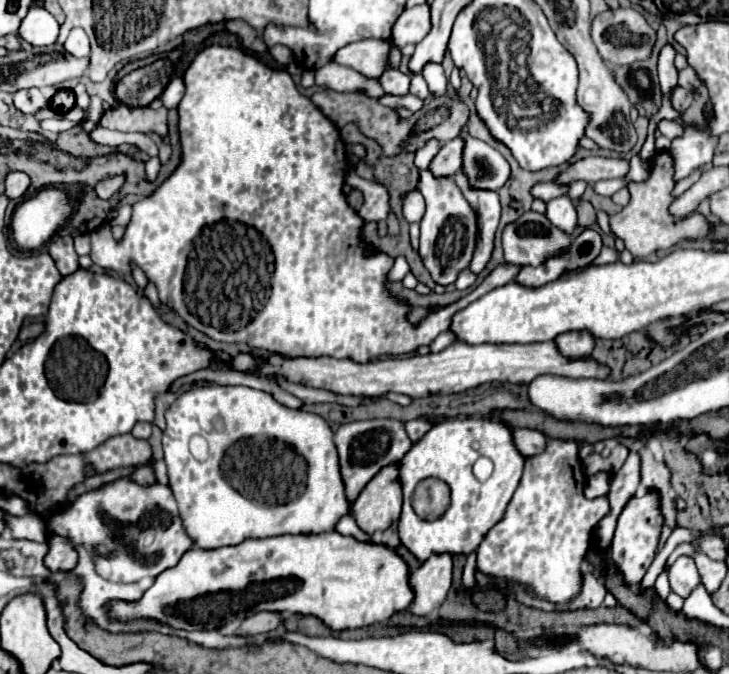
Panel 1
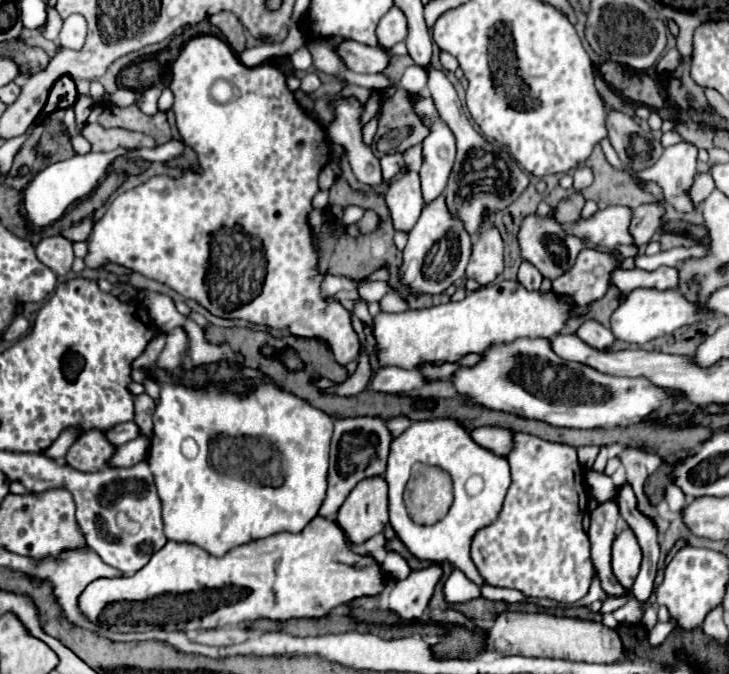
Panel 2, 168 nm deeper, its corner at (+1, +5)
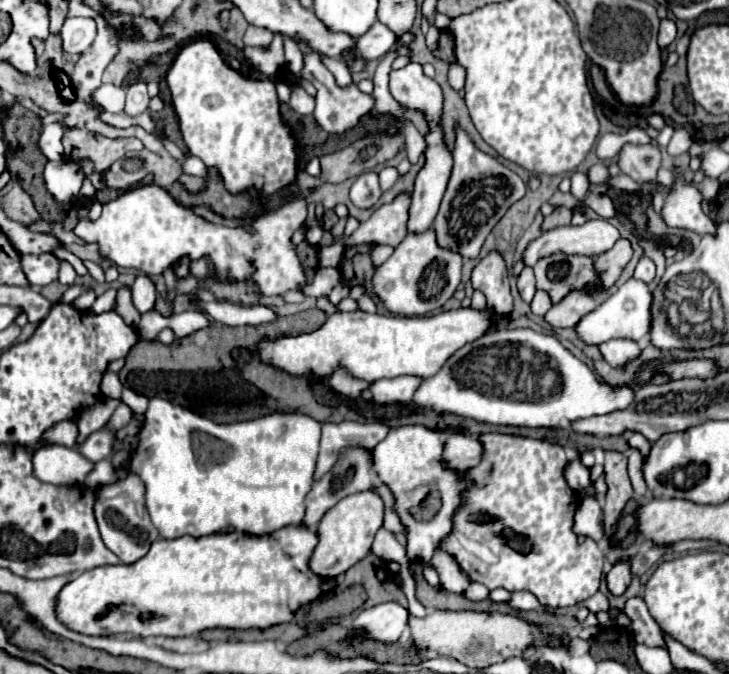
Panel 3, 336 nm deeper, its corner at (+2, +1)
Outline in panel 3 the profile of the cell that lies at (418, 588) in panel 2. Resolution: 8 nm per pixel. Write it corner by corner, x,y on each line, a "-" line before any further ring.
378,604
362,610
352,622
350,628
358,634
364,634
370,640
392,644
408,626
408,610
400,604

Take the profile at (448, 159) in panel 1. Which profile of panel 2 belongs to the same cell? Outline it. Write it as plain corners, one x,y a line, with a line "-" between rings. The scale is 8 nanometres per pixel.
415,96
417,112
429,112
425,122
431,128
431,134
423,140
423,166
421,166
421,190
425,202
435,200
445,192
449,172
455,162
455,136
449,132
449,126
439,120
431,96

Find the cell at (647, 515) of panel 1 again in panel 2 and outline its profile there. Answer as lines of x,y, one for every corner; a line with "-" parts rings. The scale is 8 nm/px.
623,528
613,540
611,568
623,588
631,588
641,566
641,546
631,528

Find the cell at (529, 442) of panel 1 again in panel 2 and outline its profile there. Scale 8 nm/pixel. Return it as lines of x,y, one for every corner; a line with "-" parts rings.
489,426
489,428
477,428
471,432
473,440
477,440
477,444
489,448
491,452
497,452
499,456
507,456
513,450
513,436
515,432
509,428
499,428
499,426

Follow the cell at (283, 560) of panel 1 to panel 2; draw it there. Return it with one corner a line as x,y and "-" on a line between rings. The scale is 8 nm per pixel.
317,516
299,534
277,532
267,538
259,538
229,550
225,556
209,556
195,544
167,542
161,552
155,552
145,568
135,576
95,580
81,594
81,612
105,628
115,632
141,632
151,628
163,630
207,630
245,620
289,620
289,618
323,618
337,606
349,604
361,596
379,596
385,588
385,576
379,562
373,556
353,552
345,532
331,520

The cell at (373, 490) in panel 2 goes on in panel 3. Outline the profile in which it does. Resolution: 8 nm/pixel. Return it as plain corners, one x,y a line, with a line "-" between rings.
372,490
356,492
340,500
322,516
318,524
318,544
308,562
310,570
324,582
344,574
348,568
352,568
360,558
364,558
370,552
374,534
382,526
382,518
384,518
384,502

